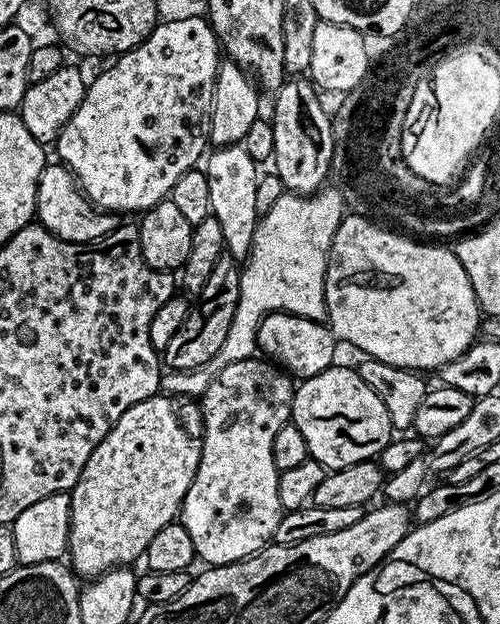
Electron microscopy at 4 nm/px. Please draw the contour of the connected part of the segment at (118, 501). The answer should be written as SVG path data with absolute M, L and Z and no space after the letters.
M158 393L147 401L139 401L139 405L131 405L131 409L115 421L111 433L95 445L95 453L91 453L79 481L73 487L69 495L71 529L67 559L82 580L92 581L116 567L133 565L136 559L144 556L147 545L151 545L151 537L155 537L163 525L178 518L181 503L187 497L187 489L191 489L191 481L201 460L201 445L196 438L189 436L173 403L170 396Z

